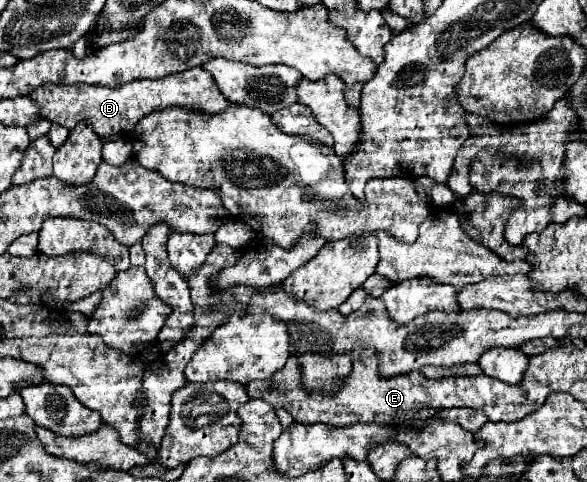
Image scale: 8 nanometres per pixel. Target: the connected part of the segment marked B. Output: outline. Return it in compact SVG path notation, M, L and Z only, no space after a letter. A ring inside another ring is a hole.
M191 68L159 80L131 80L119 88L107 88L101 84L43 84L41 88L35 88L29 98L39 106L39 116L69 130L81 120L91 120L95 132L103 140L125 136L139 122L139 118L173 104L199 108L201 112L221 112L229 104L223 94L219 94L211 74L203 68Z

